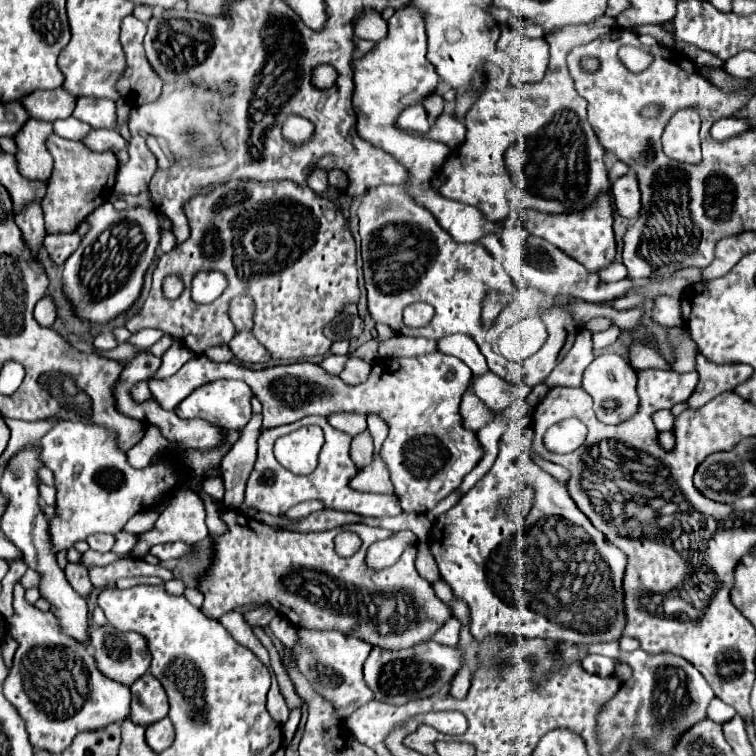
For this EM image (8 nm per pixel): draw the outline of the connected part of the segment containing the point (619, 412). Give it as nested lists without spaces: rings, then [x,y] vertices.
[[[601,354],[597,356],[585,370],[583,374],[583,382],[581,388],[593,398],[593,410],[597,414],[597,418],[605,424],[621,424],[623,420],[627,420],[629,416],[635,414],[637,410],[637,374],[635,370],[627,364],[625,358],[621,358],[619,354]]]

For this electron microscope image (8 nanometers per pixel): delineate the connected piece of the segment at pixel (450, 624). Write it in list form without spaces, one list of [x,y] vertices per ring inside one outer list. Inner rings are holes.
[[[457,618],[447,620],[447,624],[443,624],[443,628],[433,636],[435,642],[445,644],[445,646],[457,646],[459,644],[459,632],[461,632],[461,622]]]

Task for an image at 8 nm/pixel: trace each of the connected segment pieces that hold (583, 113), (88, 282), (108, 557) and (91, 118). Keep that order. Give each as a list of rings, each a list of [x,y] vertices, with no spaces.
[[[601,16],[593,24],[583,24],[575,28],[561,28],[547,36],[551,46],[551,62],[545,78],[539,84],[527,84],[523,88],[507,86],[501,90],[485,90],[479,100],[467,112],[467,138],[465,142],[449,154],[449,158],[441,166],[441,174],[445,176],[439,186],[439,194],[443,198],[471,204],[479,208],[487,220],[505,220],[511,210],[533,208],[539,212],[561,214],[561,212],[577,212],[595,200],[595,196],[609,188],[607,170],[603,164],[605,148],[599,144],[591,124],[587,122],[587,100],[577,94],[573,86],[573,78],[569,76],[565,56],[575,44],[587,44],[587,40],[595,40],[595,36],[603,36],[615,28],[615,18]]]
[[[105,202],[91,212],[87,222],[91,230],[63,266],[63,296],[71,302],[77,318],[107,324],[125,314],[141,296],[145,274],[159,248],[159,216],[151,208],[115,210],[111,202]]]
[[[87,550],[85,556],[83,556],[83,564],[87,568],[93,568],[93,566],[105,566],[105,564],[111,564],[115,560],[121,560],[121,558],[129,558],[131,554],[125,554],[125,556],[119,556],[115,552],[95,552],[95,550]]]
[[[79,98],[79,104],[73,116],[91,124],[91,128],[115,128],[117,126],[115,102],[107,98]]]

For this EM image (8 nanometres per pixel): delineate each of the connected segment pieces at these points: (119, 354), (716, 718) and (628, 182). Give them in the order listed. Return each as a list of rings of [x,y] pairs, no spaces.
[[[119,344],[117,350],[111,350],[111,352],[97,352],[99,356],[107,356],[107,358],[113,358],[113,360],[131,360],[135,354],[137,354],[137,348],[133,344]]]
[[[715,698],[715,700],[711,702],[709,718],[711,718],[713,722],[717,722],[717,724],[725,724],[725,722],[729,722],[735,714],[737,714],[737,712],[735,712],[735,708],[727,706],[727,704],[725,704],[725,702],[721,702],[719,698]]]
[[[629,170],[625,176],[613,182],[613,198],[615,198],[615,208],[621,216],[627,220],[635,220],[641,210],[641,192],[639,192],[639,182],[637,174]]]

